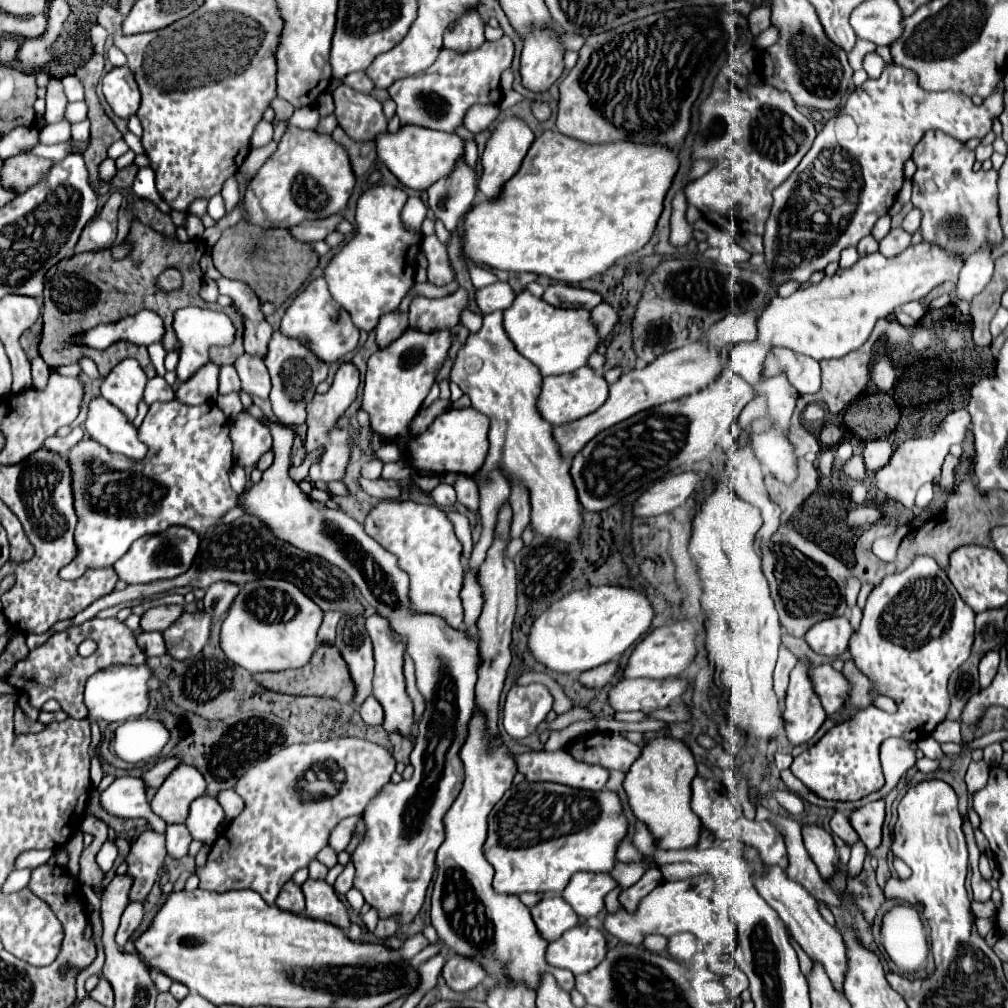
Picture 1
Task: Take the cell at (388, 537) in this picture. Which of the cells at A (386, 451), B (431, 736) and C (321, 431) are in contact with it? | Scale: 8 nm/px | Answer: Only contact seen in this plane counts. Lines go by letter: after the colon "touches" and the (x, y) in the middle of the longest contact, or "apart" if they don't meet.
A: apart
B: touches (408, 580)
C: apart

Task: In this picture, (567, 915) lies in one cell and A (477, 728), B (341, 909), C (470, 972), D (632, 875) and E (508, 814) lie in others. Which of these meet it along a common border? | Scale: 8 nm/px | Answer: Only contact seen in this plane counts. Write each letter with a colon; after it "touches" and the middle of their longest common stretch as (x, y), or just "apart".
A: touches (537, 928)
B: apart
C: apart
D: apart
E: touches (551, 894)

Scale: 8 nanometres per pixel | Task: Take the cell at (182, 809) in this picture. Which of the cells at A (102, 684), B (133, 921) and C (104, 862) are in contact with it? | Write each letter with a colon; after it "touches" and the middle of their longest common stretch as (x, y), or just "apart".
A: apart
B: apart
C: apart

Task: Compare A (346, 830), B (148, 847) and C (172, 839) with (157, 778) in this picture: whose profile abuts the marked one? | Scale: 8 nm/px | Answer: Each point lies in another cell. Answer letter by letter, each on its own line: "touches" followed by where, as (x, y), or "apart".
A: apart
B: apart
C: apart

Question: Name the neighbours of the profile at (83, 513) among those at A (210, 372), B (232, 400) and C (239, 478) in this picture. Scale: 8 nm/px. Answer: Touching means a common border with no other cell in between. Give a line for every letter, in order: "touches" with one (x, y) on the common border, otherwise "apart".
A: touches (192, 405)
B: touches (222, 412)
C: touches (230, 483)

